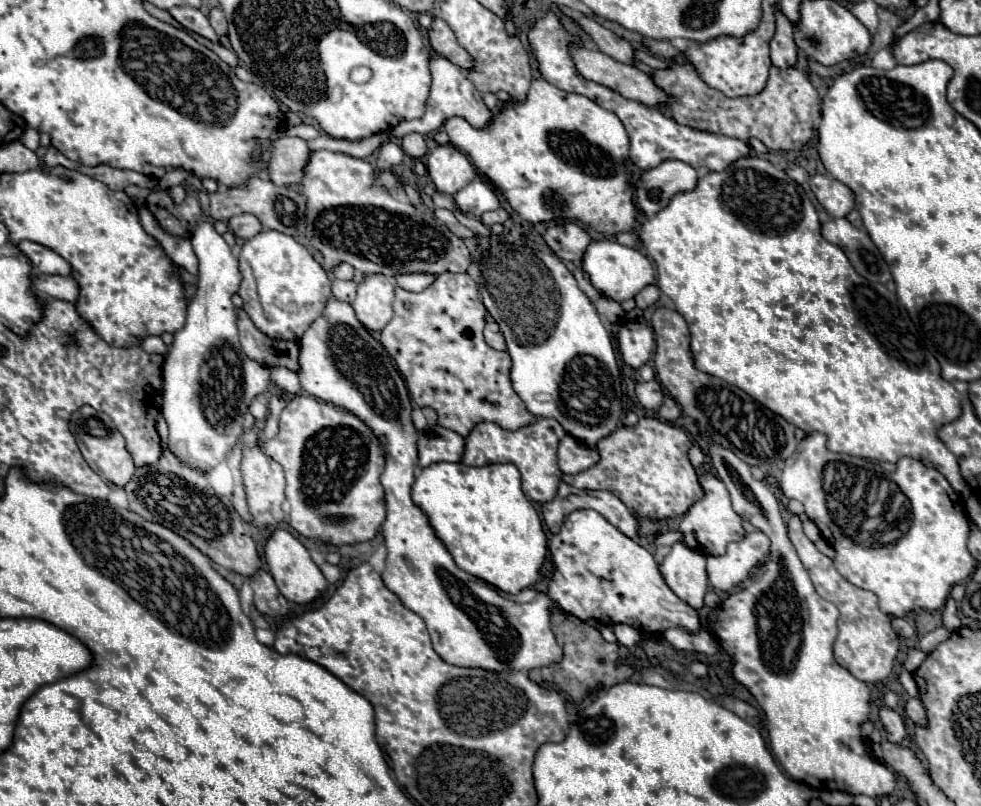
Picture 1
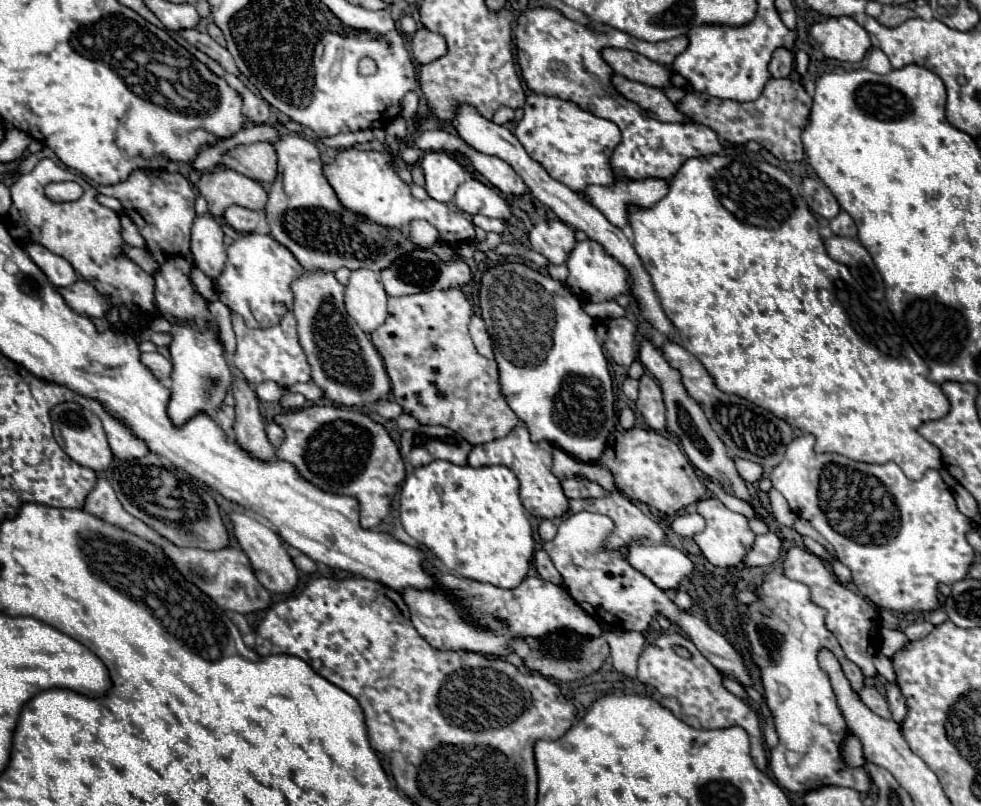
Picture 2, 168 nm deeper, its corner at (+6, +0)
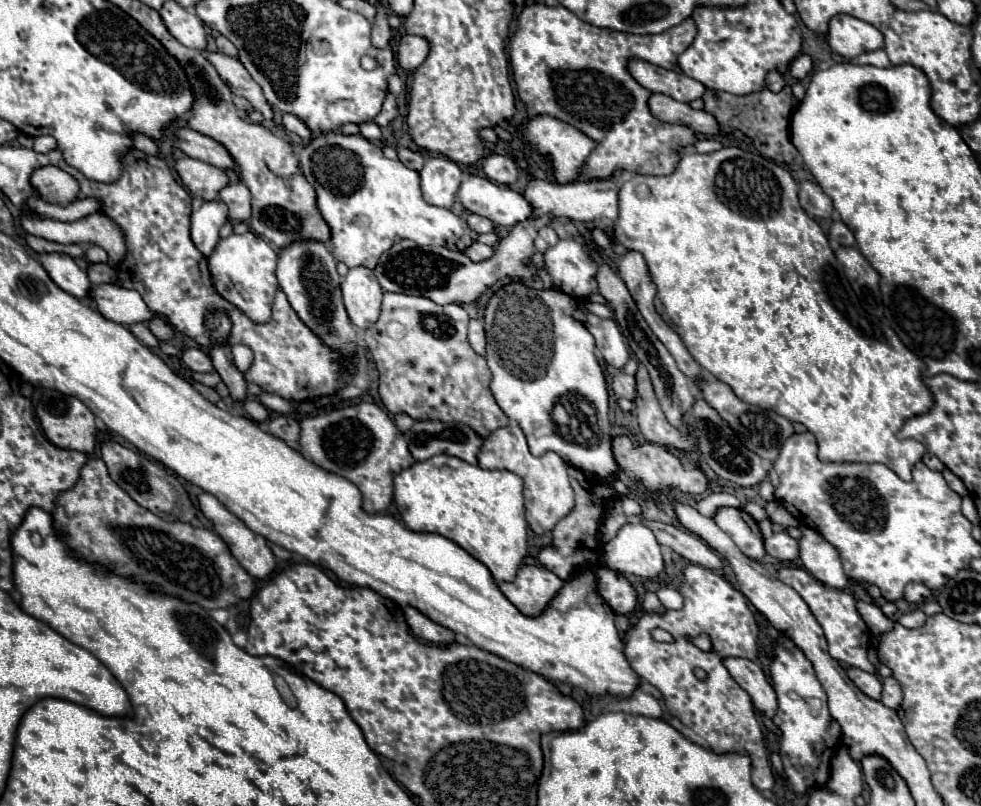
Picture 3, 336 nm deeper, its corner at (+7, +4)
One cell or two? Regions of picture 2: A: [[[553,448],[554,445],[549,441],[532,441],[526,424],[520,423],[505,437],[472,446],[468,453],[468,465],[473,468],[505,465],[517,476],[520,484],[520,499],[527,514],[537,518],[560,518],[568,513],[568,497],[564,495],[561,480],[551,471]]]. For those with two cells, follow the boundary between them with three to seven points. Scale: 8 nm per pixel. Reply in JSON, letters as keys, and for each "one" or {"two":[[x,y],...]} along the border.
{"A":"one"}

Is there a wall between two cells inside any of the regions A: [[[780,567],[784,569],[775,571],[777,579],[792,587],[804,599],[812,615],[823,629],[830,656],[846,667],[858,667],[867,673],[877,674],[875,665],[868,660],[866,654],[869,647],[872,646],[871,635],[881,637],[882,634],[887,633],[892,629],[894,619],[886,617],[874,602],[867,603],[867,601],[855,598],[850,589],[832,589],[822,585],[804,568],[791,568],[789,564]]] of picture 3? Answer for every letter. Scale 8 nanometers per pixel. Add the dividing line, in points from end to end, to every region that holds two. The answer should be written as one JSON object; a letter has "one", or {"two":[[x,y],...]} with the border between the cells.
{"A":{"two":[[855,598],[855,609],[872,634]]}}

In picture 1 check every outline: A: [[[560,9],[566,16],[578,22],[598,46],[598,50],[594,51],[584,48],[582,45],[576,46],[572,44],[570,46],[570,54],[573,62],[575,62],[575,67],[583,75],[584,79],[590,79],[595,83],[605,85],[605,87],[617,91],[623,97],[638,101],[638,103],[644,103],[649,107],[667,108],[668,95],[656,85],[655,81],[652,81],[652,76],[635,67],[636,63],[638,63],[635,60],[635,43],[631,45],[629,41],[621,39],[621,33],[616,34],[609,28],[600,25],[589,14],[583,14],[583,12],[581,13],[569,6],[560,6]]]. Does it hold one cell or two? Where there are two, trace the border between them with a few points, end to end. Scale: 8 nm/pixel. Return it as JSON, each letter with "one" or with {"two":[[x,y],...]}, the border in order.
{"A":{"two":[[597,50],[620,62],[634,66]]}}

